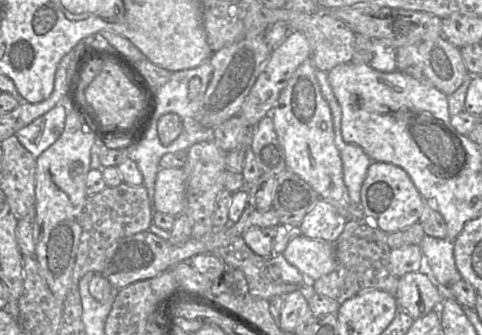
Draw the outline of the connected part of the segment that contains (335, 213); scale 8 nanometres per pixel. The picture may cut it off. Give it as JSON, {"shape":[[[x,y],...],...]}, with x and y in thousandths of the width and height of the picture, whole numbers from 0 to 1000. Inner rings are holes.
{"shape":[[[664,597],[633,642],[620,684],[627,704],[693,725],[722,660],[716,633],[678,600]]]}

